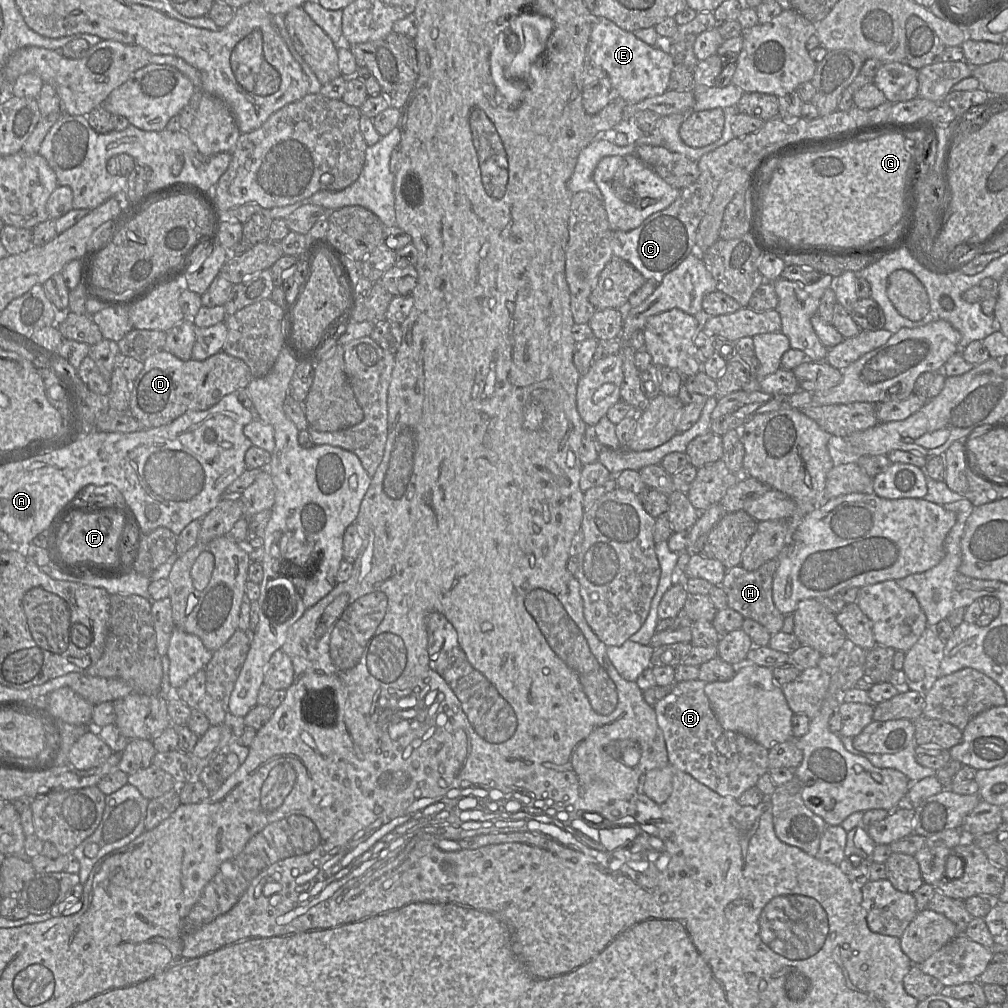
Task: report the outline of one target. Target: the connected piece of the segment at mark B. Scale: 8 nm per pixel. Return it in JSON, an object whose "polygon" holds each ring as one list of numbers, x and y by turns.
{"polygon":[[700,679,675,682,671,692,653,706,658,726,663,732,668,760,672,767,691,775,723,797,735,799,769,772,768,750,751,738,725,730,718,722,705,694,706,683]]}

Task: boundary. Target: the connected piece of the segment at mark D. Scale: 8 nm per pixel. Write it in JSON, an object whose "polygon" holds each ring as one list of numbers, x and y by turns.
{"polygon":[[162,349,160,351,155,352,154,354,149,356,145,361,143,361,143,369,135,378,135,380,132,383,129,383,130,398,129,398,128,412,142,425,142,429,163,426,172,422,173,420,175,420,176,418,178,418,179,416,181,416,182,414,188,411,203,411,209,409,210,407,218,403,225,395,230,393,235,393,240,389,246,388,249,382,251,381,251,379,252,379,252,375,249,367,242,360,230,356,223,351,220,351,203,361,196,361,193,359,190,359,188,361,183,361,175,357,171,353]]}

